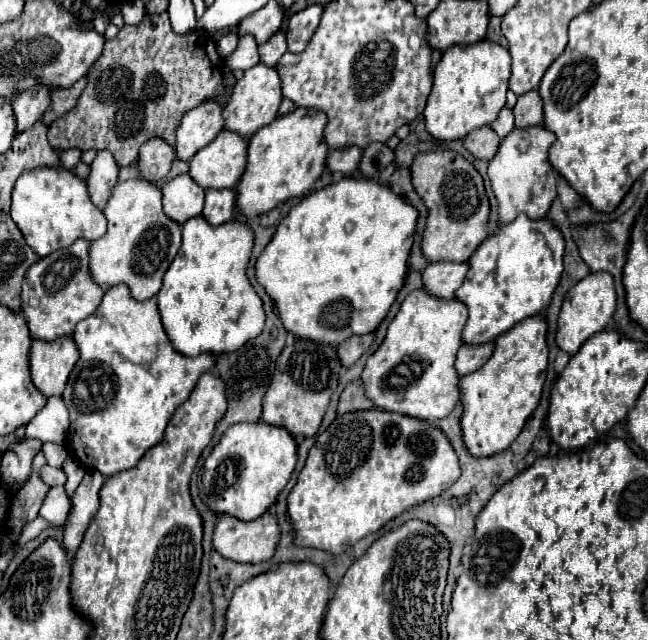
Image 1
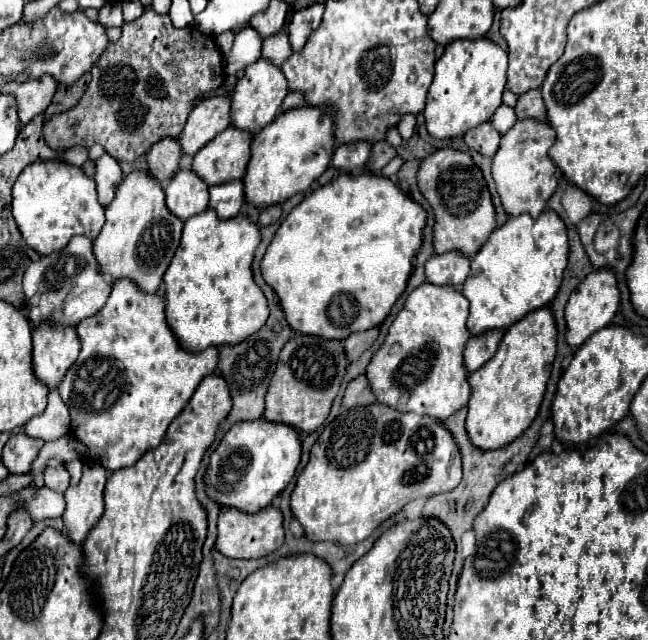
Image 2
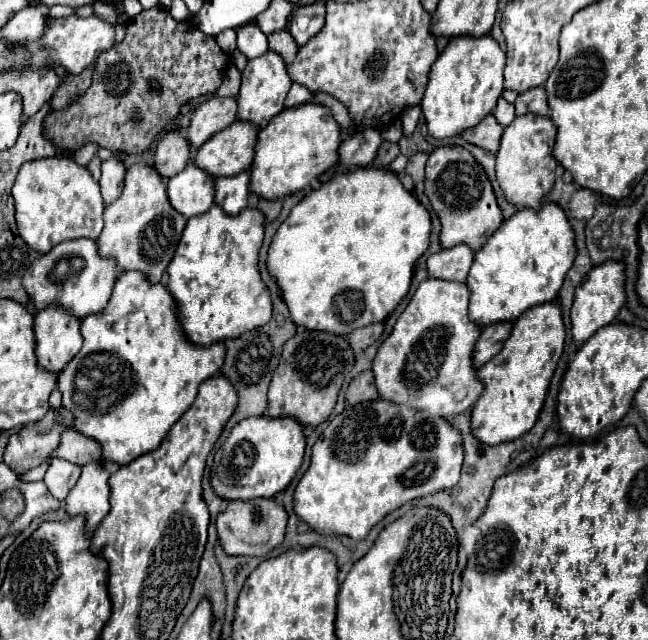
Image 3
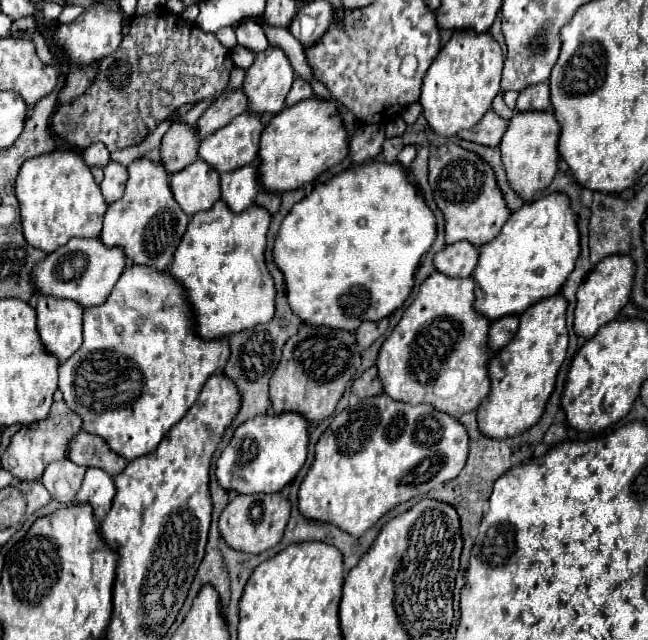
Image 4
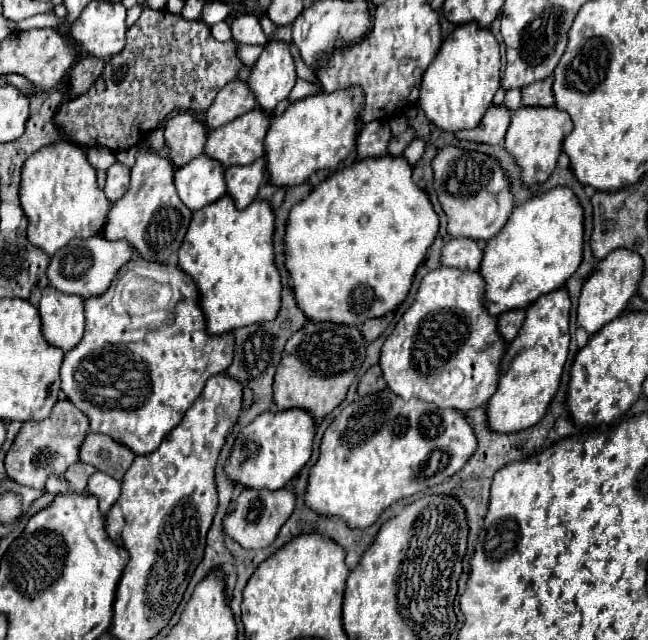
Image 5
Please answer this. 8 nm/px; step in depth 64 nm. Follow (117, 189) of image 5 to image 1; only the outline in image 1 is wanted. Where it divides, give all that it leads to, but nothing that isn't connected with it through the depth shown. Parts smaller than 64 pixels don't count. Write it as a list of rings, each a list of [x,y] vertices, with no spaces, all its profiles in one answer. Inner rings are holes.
[[[100,150],[94,162],[90,164],[90,176],[88,176],[88,190],[90,198],[98,208],[104,208],[110,200],[112,186],[118,182],[118,164],[114,162],[114,156],[108,150]]]

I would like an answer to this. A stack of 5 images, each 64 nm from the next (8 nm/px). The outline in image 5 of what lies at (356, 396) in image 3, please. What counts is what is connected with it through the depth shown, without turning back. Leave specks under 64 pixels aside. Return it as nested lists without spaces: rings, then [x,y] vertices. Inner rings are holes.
[[[372,366],[358,382],[358,394],[360,396],[366,396],[366,394],[374,394],[374,392],[380,392],[386,388],[386,382],[382,378],[382,370],[380,366]]]

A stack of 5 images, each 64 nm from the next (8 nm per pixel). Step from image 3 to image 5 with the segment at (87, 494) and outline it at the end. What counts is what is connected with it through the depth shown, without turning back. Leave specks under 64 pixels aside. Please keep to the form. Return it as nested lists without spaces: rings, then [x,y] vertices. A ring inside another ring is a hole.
[[[96,472],[90,478],[86,492],[98,496],[98,500],[100,500],[100,512],[106,514],[112,508],[112,504],[120,498],[122,484],[118,480],[114,480],[112,476],[106,476],[104,472]]]

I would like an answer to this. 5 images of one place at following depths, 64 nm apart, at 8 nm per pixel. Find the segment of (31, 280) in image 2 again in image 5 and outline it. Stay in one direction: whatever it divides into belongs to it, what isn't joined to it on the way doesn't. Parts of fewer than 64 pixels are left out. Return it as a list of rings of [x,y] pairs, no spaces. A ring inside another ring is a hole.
[[[92,236],[88,240],[74,238],[68,242],[68,246],[64,246],[60,252],[56,252],[50,258],[48,280],[50,280],[50,286],[54,286],[64,294],[80,294],[82,298],[98,296],[110,286],[114,274],[132,256],[134,256],[134,248],[126,240],[112,242],[112,240],[104,240],[102,236]]]

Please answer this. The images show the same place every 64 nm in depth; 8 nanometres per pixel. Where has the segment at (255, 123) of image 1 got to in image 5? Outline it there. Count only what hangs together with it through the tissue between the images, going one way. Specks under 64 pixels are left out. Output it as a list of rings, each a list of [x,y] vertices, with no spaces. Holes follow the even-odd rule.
[[[270,40],[256,60],[248,86],[262,110],[272,112],[274,106],[288,98],[296,82],[296,64],[290,44],[284,40]]]

